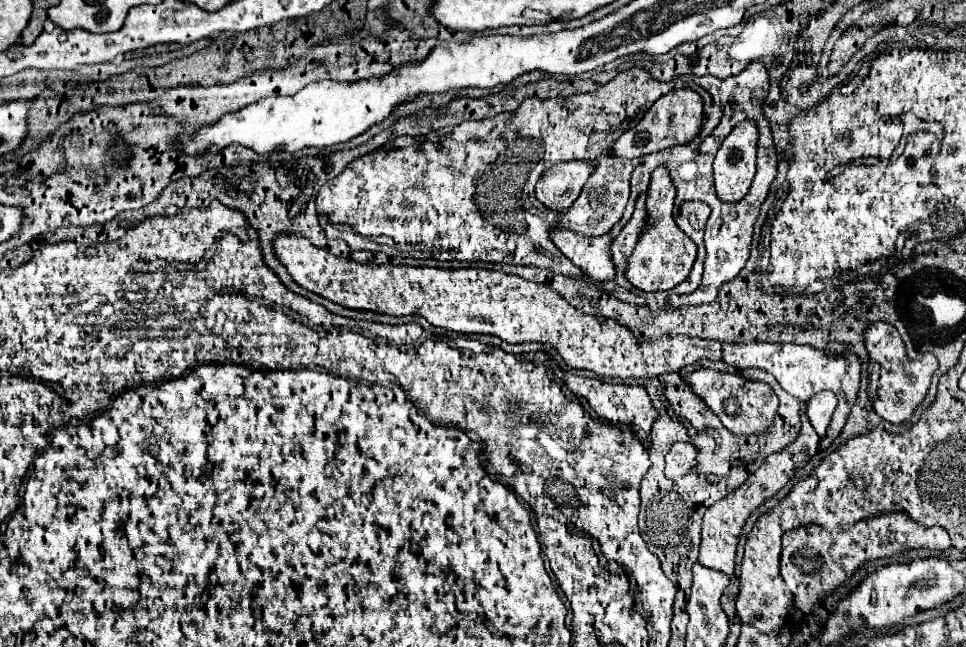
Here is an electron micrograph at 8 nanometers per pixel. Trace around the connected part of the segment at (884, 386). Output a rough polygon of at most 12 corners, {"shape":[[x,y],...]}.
{"shape":[[890,323],[864,343],[882,365],[874,411],[906,421],[926,397],[938,359],[910,359]]}

